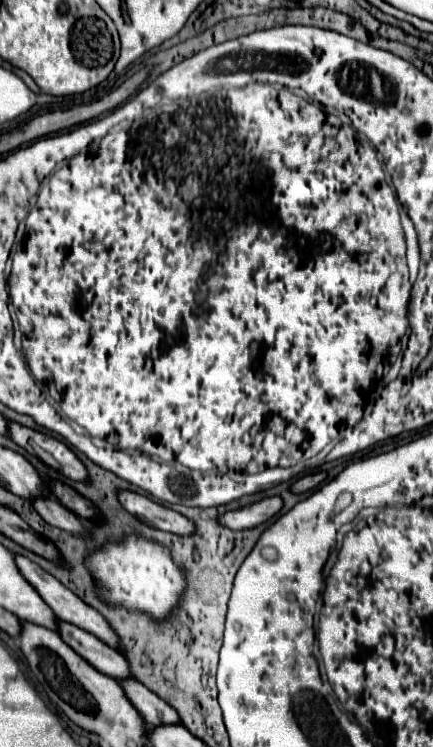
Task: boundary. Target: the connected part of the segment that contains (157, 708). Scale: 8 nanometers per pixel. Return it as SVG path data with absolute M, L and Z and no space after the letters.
M129 678L121 682L125 694L133 702L133 706L143 714L147 724L151 728L157 726L169 726L169 724L181 724L181 718L173 706L163 702L157 694L153 694L149 688L145 688L141 682Z

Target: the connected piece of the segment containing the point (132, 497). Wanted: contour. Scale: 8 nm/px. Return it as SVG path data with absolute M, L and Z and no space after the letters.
M119 492L119 502L123 504L123 508L127 512L131 512L133 516L137 516L143 524L151 526L151 528L159 528L171 534L195 534L195 524L189 522L189 518L185 518L183 514L161 506L145 496L139 496L135 492Z

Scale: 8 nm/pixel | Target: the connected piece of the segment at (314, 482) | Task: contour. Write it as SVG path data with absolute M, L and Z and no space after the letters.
M315 472L315 474L307 474L307 476L303 476L303 478L299 478L295 484L293 484L293 492L295 494L301 494L301 492L307 492L307 490L311 490L311 488L315 488L315 486L319 486L323 480L327 478L327 472Z

